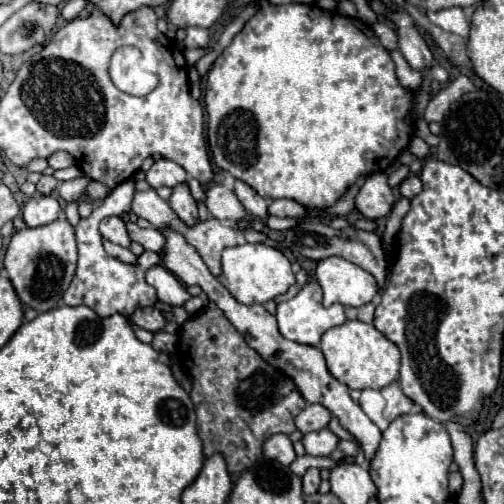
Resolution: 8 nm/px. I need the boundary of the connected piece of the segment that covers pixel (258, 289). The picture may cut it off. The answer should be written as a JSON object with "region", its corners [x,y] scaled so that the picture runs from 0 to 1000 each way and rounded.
{"region":[[[472,484],[440,500],[440,560],[476,603],[524,603],[567,583],[583,563],[575,516],[548,492],[528,484]]]}

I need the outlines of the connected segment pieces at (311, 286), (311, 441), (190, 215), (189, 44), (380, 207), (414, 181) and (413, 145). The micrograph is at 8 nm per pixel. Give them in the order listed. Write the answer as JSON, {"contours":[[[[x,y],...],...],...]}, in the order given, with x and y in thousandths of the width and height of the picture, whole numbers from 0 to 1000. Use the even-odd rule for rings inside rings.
{"contours":[[[[611,560],[579,595],[556,599],[548,611],[548,631],[552,631],[552,655],[563,671],[583,675],[591,683],[615,683],[615,687],[635,683],[639,659],[687,639],[679,603],[659,603],[655,611],[639,607],[639,571],[631,560]]],[[[643,849],[631,857],[603,861],[599,881],[607,889],[607,901],[615,901],[615,905],[655,905],[667,893],[671,869],[651,849]]],[[[369,361],[353,365],[341,373],[337,389],[337,409],[341,417],[369,440],[369,444],[389,444],[393,440],[393,417],[389,417],[389,397],[377,385],[377,373]]],[[[369,56],[369,75],[365,75],[369,95],[409,95],[413,83],[417,71],[409,56]]],[[[758,341],[734,345],[722,369],[714,373],[714,381],[706,385],[702,405],[706,417],[734,437],[750,437],[766,429],[782,405],[782,385],[766,361],[766,349]]],[[[810,349],[790,373],[794,373],[794,385],[802,393],[821,393],[837,377],[837,361],[833,361],[829,349]]],[[[819,270],[812,284],[810,298],[831,315],[841,315],[849,310],[853,292],[835,274]]]]}

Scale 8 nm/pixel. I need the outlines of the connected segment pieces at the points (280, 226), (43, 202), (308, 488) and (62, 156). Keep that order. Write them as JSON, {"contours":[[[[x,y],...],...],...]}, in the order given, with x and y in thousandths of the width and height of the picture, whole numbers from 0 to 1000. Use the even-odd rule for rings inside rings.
{"contours":[[[[536,427],[532,431],[528,444],[536,454],[548,456],[548,458],[571,456],[591,446],[591,442],[587,442],[587,435],[554,433],[554,431],[536,429]]],[[[67,385],[52,401],[44,425],[48,425],[52,448],[71,452],[71,448],[83,448],[83,444],[95,444],[95,440],[111,437],[123,425],[123,417],[119,417],[119,405],[115,405],[111,393],[87,389],[87,385]]],[[[611,929],[607,940],[599,944],[599,976],[603,980],[623,980],[635,964],[635,933],[631,929]]],[[[111,302],[111,306],[103,306],[103,310],[95,313],[95,325],[99,325],[107,337],[115,337],[115,333],[147,329],[147,325],[151,325],[151,317],[147,317],[135,302]]]]}

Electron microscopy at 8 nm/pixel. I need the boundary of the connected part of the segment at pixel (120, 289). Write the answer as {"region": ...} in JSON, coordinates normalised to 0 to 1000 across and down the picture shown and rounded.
{"region":[[[250,357],[234,365],[206,397],[198,409],[183,419],[179,433],[163,433],[151,448],[151,476],[155,476],[155,528],[147,556],[139,571],[127,583],[127,599],[135,607],[175,607],[183,611],[194,627],[218,627],[218,623],[246,623],[258,631],[266,615],[286,611],[286,607],[306,607],[310,599],[310,575],[290,560],[286,536],[298,536],[321,520],[321,512],[310,500],[286,496],[266,524],[246,524],[234,512],[222,512],[210,504],[202,488],[202,464],[196,458],[196,444],[204,433],[256,423],[266,391],[266,357]]]}

